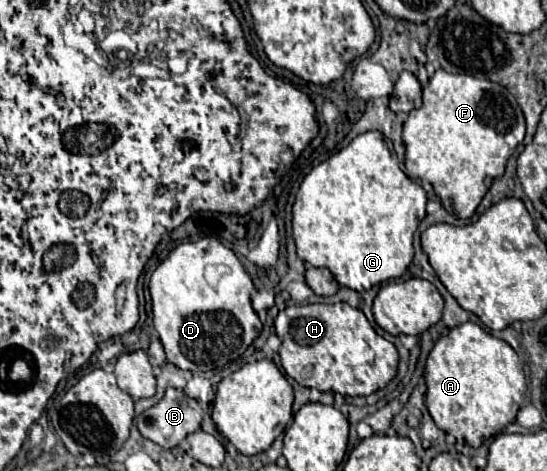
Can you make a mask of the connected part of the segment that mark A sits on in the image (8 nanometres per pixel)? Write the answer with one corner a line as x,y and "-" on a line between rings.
466,321
442,335
426,359
426,407
434,423
478,447
516,419
524,401
526,377
518,353
502,339

